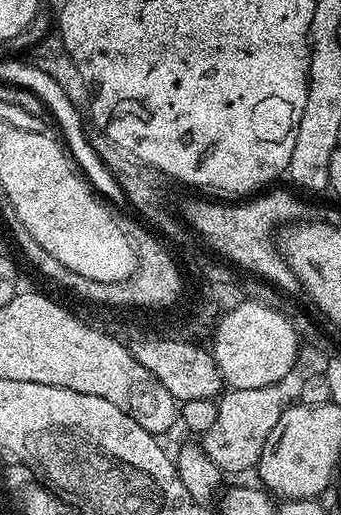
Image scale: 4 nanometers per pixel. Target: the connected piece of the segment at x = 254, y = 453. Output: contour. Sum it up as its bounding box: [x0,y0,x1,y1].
[203,385,287,473]

